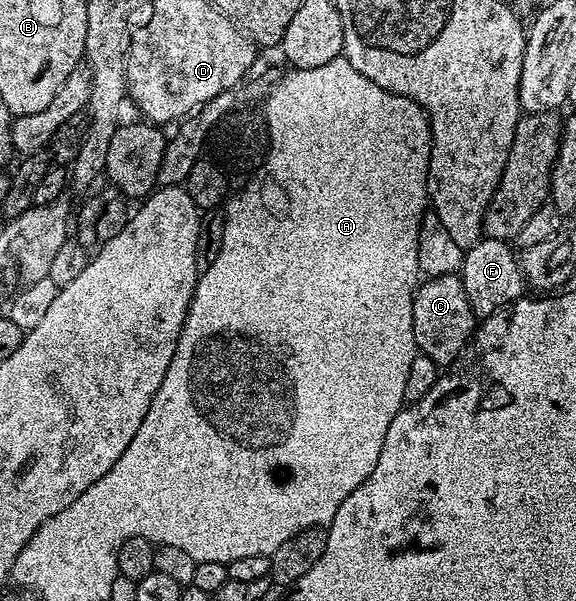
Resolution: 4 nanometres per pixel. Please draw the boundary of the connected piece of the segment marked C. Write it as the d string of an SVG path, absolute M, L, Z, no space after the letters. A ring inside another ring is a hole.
M458 275L433 276L424 279L415 290L413 298L413 338L422 355L433 358L440 366L454 364L471 340L477 327L477 317L465 298L463 281Z

